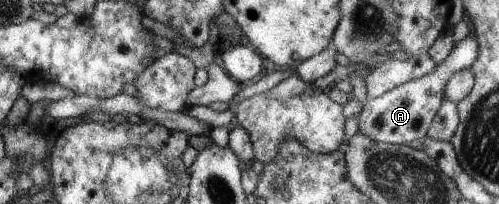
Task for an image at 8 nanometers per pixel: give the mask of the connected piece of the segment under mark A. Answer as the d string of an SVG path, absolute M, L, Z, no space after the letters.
M470 33L455 43L450 55L438 64L429 75L404 83L378 98L368 99L358 115L360 117L359 133L374 142L385 142L391 145L407 145L415 139L422 139L424 135L427 135L428 127L432 124L442 101L445 99L444 89L448 79L454 73L470 68L476 61L478 53L478 39L476 35Z

